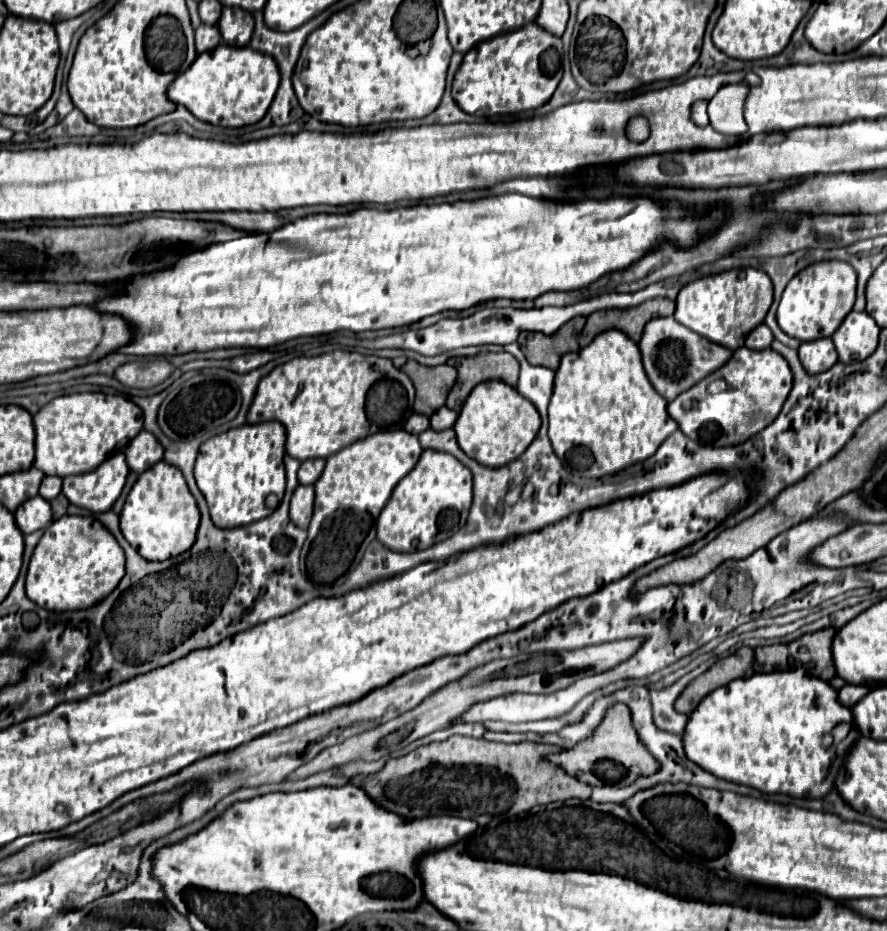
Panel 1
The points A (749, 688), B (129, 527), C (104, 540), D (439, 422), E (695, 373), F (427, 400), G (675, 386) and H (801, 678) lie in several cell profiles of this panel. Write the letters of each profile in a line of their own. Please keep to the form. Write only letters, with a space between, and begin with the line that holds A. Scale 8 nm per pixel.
A H
B
C
D
E G
F

